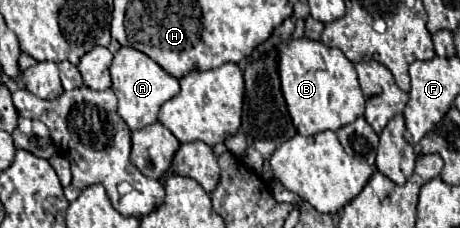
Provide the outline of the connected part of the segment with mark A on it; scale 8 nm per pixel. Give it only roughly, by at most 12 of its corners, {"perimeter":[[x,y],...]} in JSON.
{"perimeter":[[136,48],[112,60],[118,114],[140,130],[180,92],[178,80]]}

